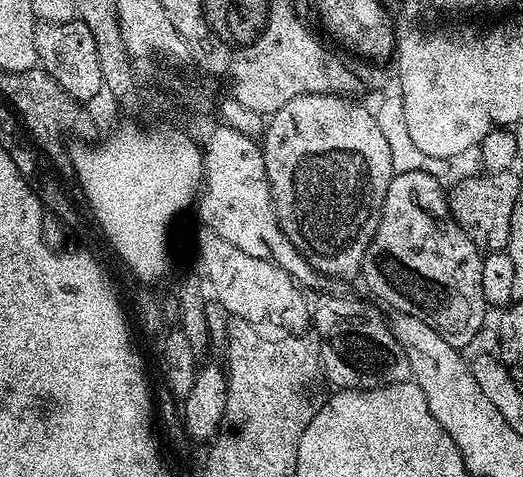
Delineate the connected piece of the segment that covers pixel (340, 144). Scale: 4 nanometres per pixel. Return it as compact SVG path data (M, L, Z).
M306 93L297 99L289 99L285 107L281 107L276 113L270 114L267 130L261 136L261 150L263 152L263 167L267 176L267 187L271 192L271 208L275 210L275 217L279 220L281 231L293 243L295 250L302 255L316 273L327 277L351 277L360 272L363 256L367 245L371 242L371 236L375 234L375 220L383 200L387 194L387 188L393 176L392 161L385 135L375 122L375 114L370 108L359 105L358 100L349 97L338 97L332 93Z

